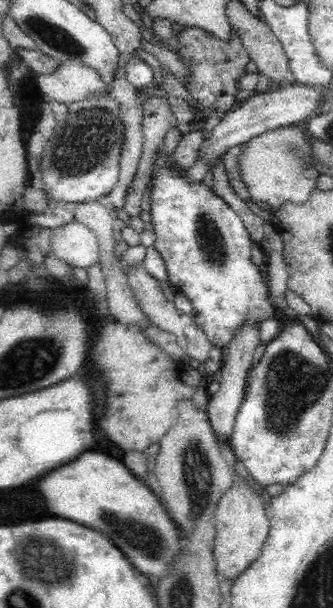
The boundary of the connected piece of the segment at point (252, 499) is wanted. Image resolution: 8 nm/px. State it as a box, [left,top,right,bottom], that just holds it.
[213,474,270,581]

